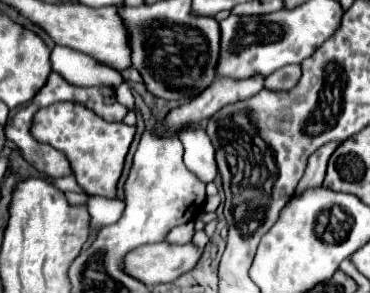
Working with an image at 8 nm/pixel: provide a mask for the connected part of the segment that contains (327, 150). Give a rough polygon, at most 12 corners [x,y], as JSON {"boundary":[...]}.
{"boundary":[[338,141],[322,145],[310,155],[306,173],[296,187],[296,195],[306,187],[320,187],[326,163]]}

